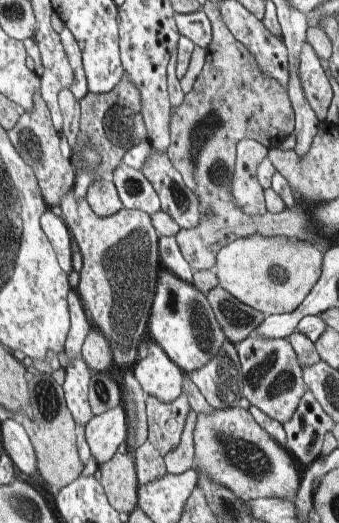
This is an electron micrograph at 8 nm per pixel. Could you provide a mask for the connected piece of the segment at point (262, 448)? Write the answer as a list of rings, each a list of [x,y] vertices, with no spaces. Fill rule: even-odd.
[[[237,405],[211,409],[209,415],[199,413],[196,418],[193,468],[205,473],[217,485],[231,489],[244,502],[261,498],[296,501],[302,466],[253,419],[249,410]]]

